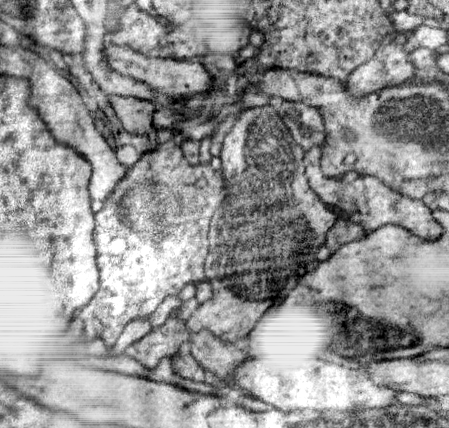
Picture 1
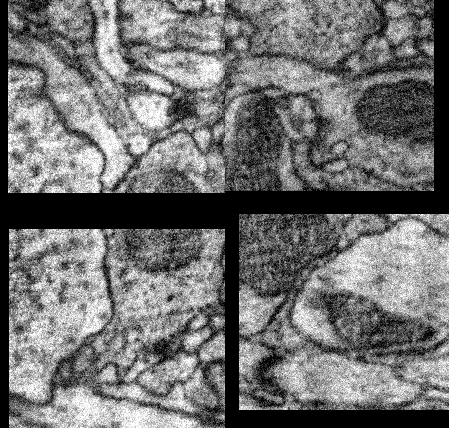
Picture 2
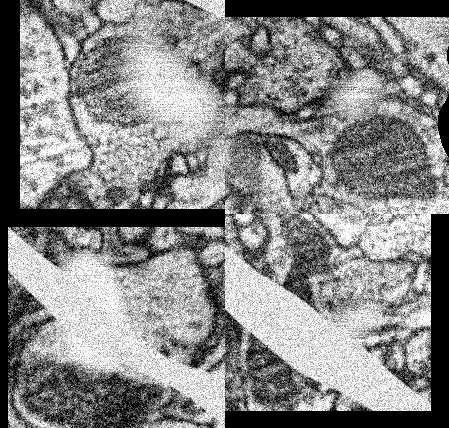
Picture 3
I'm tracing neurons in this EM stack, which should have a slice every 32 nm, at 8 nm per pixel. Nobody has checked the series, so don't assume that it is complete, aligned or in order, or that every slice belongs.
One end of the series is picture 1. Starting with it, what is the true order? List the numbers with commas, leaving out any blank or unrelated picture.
1, 2, 3

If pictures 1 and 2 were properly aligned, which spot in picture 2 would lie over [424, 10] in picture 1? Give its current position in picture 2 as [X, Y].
[414, 0]

